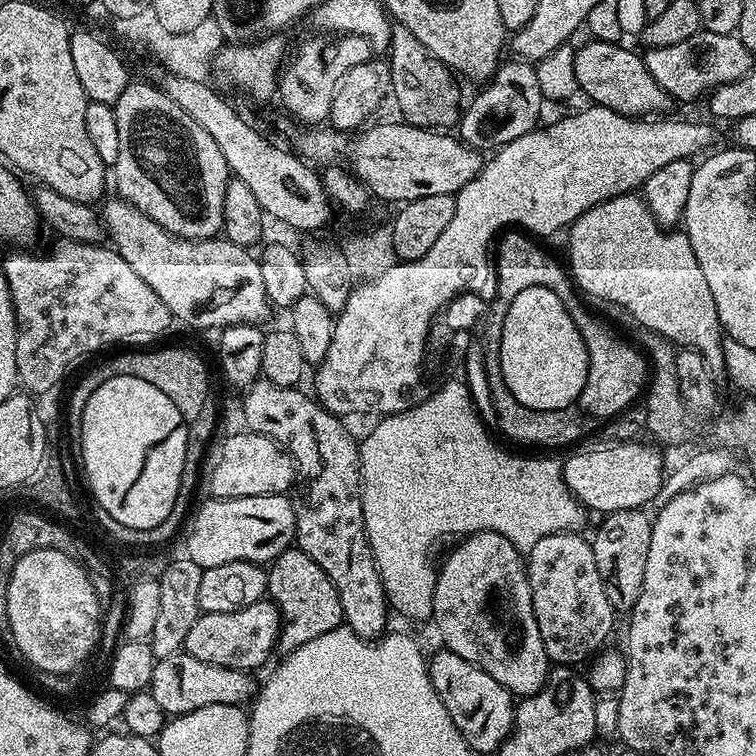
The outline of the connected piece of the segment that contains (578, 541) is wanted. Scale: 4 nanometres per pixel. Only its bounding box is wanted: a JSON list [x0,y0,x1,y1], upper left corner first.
[526,532,614,666]

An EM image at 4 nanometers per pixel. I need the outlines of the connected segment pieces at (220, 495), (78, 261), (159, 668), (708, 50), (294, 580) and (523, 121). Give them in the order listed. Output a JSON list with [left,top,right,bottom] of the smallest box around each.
[[200,430,297,500],[2,239,174,394],[150,650,258,717],[643,30,754,101],[267,546,344,650],[458,59,546,150]]

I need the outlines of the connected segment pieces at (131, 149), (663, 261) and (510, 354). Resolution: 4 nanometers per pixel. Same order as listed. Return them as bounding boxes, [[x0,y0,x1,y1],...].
[[114,82,230,238],[566,194,726,373],[500,286,588,410]]

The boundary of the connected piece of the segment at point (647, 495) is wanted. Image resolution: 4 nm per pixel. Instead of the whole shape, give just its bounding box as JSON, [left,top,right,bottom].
[563,442,666,514]

